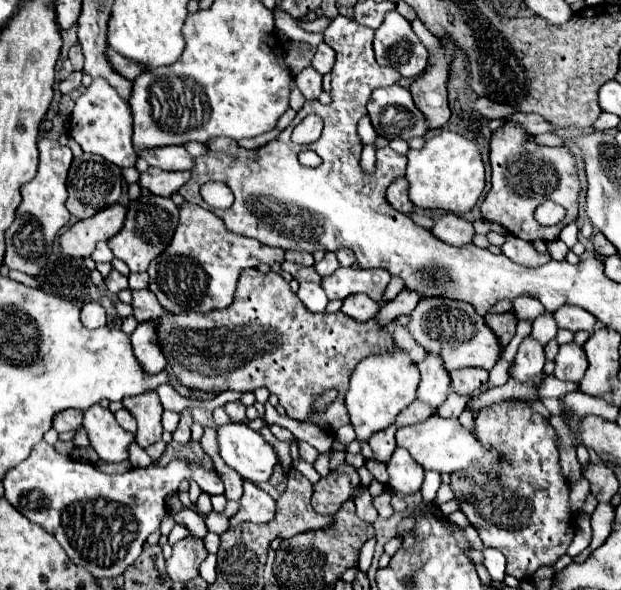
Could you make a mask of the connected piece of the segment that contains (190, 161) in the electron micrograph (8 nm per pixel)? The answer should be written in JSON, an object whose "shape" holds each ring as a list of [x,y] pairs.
{"shape":[[[168,146],[162,150],[146,150],[146,154],[140,154],[150,166],[162,168],[162,170],[192,170],[196,164],[196,158],[188,154],[184,146]]]}

